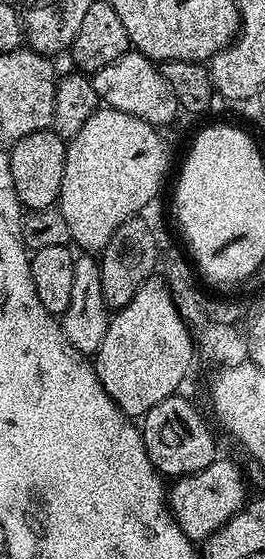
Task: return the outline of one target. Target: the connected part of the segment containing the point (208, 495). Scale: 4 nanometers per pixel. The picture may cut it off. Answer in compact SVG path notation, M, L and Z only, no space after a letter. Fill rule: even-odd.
M215 458L208 469L200 473L183 475L173 480L168 491L170 514L189 539L201 541L216 529L220 529L247 502L246 487L242 484L242 471L230 459ZM174 483L174 487L173 487Z

